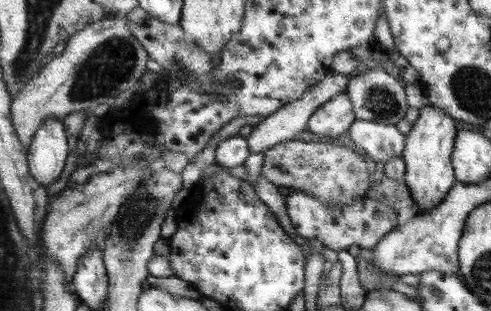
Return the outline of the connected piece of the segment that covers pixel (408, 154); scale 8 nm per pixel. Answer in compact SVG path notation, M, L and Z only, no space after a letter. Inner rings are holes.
M427 102L418 112L418 119L405 136L401 157L404 159L405 172L403 181L408 187L408 193L415 203L416 216L426 214L436 209L440 202L447 197L448 190L458 180L455 178L454 167L451 163L451 152L455 146L455 136L458 130L451 115L440 111Z

